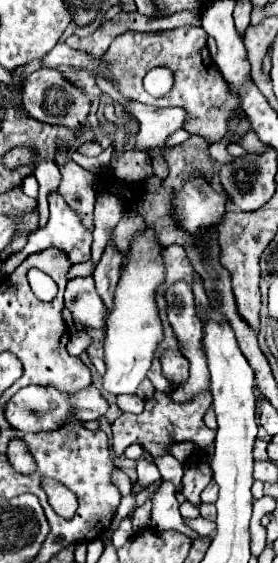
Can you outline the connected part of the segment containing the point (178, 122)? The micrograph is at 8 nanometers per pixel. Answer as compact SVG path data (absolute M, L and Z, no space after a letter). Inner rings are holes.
M131 102L127 110L133 112L141 124L141 130L135 142L137 148L163 146L167 138L173 132L181 130L183 124L187 122L187 112L183 112L183 108L155 108L155 106Z

